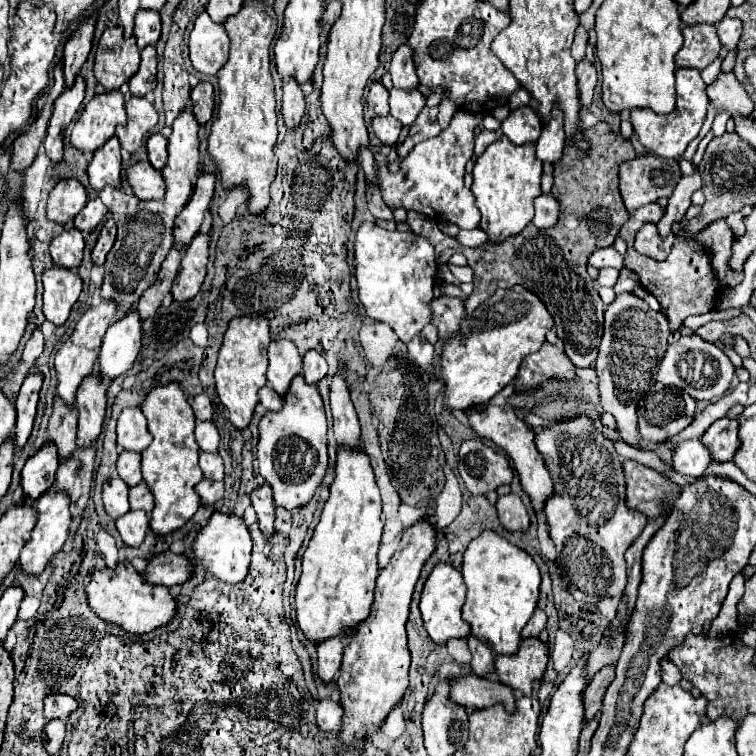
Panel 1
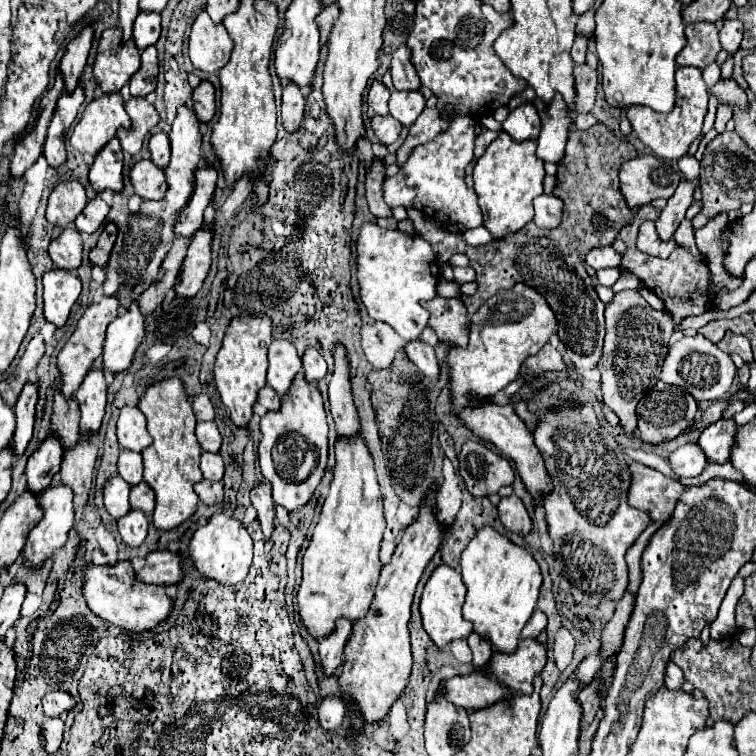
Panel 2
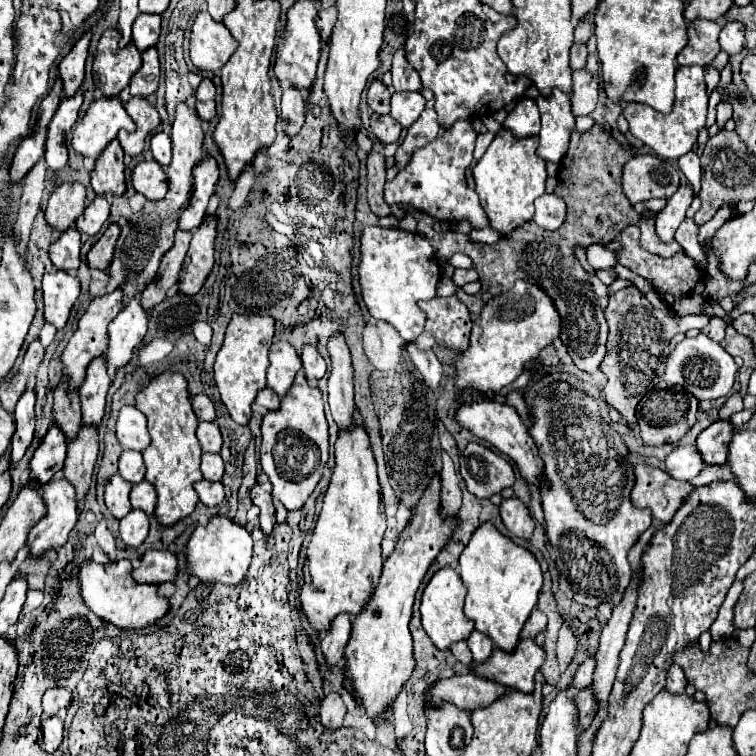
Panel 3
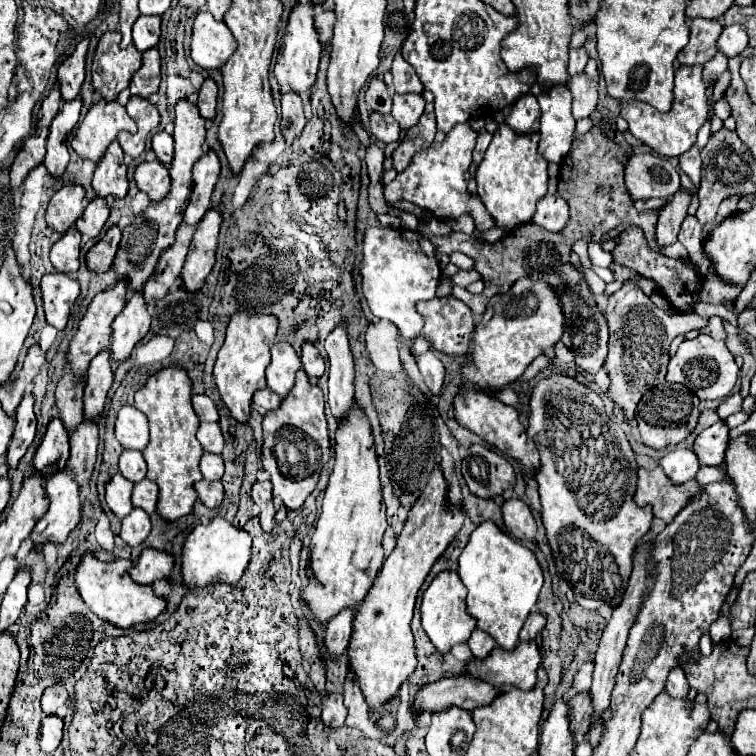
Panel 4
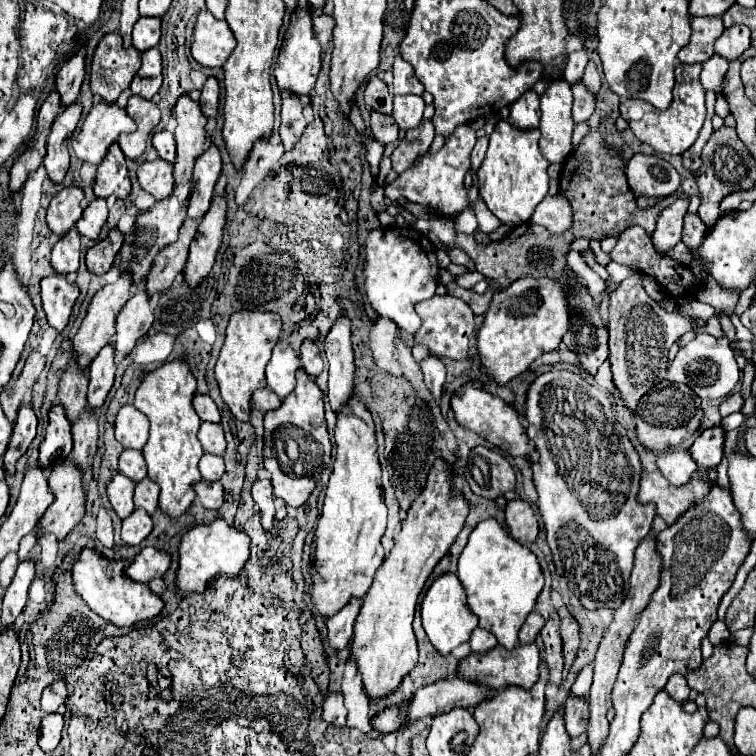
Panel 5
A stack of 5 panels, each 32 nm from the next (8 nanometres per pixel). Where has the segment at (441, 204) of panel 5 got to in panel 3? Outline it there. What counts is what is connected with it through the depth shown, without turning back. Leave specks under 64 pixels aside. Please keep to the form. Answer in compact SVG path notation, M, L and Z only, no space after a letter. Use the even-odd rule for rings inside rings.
M456 120L442 136L434 142L418 148L406 168L402 168L394 180L384 184L384 200L388 206L408 204L416 210L424 210L428 216L440 222L470 222L472 228L489 226L484 210L480 208L478 196L466 186L466 168L472 164L476 132L470 120Z

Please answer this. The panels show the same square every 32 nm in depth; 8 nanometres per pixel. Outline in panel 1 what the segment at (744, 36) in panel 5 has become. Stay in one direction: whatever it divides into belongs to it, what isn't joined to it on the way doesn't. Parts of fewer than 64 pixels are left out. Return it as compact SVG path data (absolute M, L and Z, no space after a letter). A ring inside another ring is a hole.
M724 18L718 26L716 26L716 32L718 32L718 38L722 42L724 48L728 50L734 50L738 40L740 40L740 34L742 34L742 22L738 18Z

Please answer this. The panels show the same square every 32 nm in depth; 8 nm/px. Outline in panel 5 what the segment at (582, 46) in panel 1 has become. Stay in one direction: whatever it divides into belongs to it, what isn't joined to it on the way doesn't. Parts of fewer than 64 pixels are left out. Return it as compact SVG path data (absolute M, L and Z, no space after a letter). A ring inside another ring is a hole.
M578 50L578 52L572 52L568 56L568 64L566 64L566 82L572 84L572 80L580 80L580 76L584 76L584 68L586 68L586 62L588 62L588 54L586 50Z

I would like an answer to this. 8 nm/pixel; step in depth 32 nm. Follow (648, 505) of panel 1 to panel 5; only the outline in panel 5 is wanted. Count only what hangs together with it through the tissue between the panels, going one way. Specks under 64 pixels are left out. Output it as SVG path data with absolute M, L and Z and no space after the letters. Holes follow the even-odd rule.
M642 470L638 502L654 504L656 514L666 524L672 524L672 522L676 522L676 516L680 516L680 512L684 512L684 508L690 508L692 504L700 502L708 494L710 486L712 486L712 482L704 480L700 470L692 476L692 480L688 480L680 488L668 484L668 480L658 470L654 470L654 472Z

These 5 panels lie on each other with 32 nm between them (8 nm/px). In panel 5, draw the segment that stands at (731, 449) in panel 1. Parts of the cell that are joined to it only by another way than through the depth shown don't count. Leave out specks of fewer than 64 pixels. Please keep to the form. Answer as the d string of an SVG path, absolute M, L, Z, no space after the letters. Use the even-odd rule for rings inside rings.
M720 424L706 428L700 436L696 436L690 452L700 468L718 466L722 462L724 438L726 438L726 430Z

